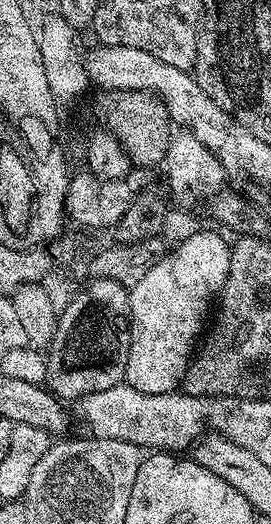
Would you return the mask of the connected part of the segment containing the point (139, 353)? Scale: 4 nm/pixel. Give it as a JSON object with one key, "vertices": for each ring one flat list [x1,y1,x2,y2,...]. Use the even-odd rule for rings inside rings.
{"vertices":[[200,230,182,239,177,246,173,245,130,290,132,339,128,342,126,375,129,385,143,393,170,393,181,389,184,373,190,369,198,339,205,329,204,317,207,314,209,317,210,307,224,287,230,268,229,249,229,243,224,243,214,231]]}

